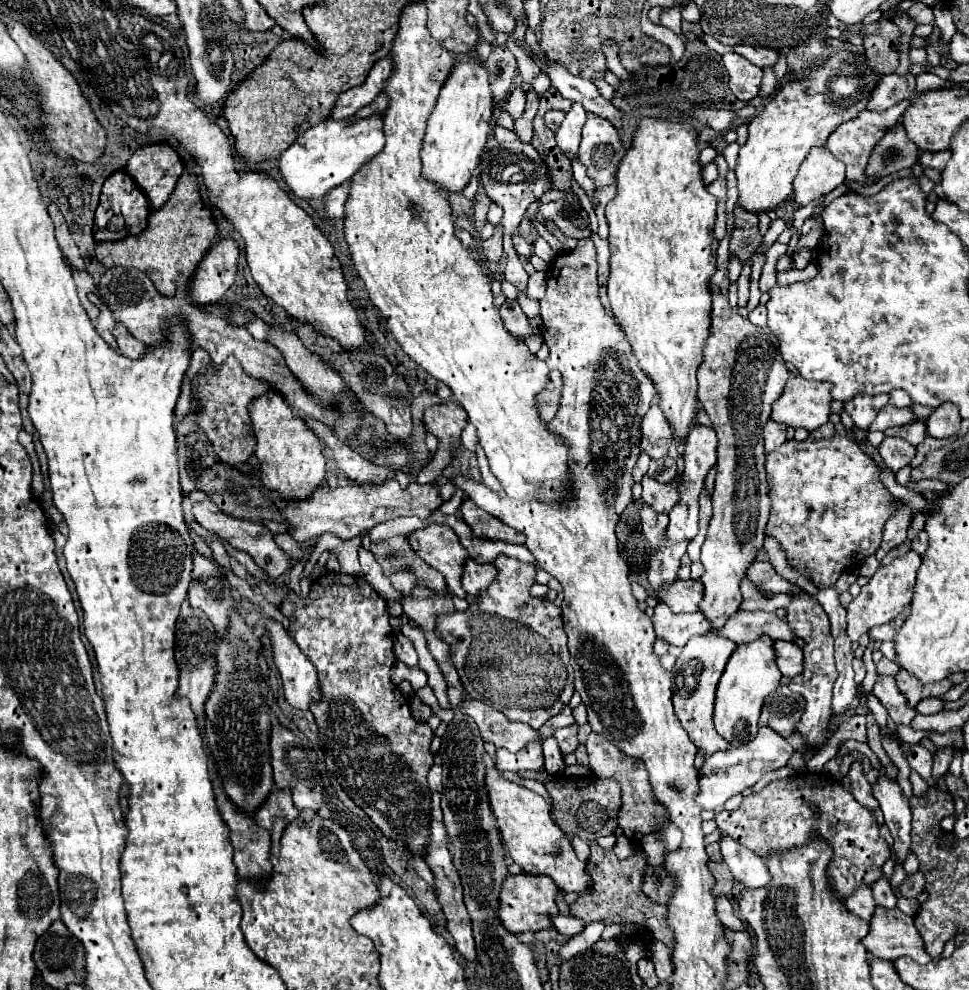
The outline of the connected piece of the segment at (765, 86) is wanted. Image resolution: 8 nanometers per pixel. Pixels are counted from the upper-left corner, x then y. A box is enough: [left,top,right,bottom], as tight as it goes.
[760,69,778,97]

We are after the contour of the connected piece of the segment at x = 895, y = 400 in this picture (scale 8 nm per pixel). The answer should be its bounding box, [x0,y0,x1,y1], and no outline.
[888,389,914,407]

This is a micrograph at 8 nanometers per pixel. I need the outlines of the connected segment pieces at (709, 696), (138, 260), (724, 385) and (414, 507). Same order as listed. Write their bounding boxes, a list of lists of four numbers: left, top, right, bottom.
[[672,633,736,757],[96,171,216,297],[698,287,788,627],[278,479,444,541]]

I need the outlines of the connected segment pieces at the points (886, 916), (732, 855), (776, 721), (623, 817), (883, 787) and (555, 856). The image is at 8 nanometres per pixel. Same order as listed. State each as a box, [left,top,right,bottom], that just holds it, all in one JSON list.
[[862,907,932,965],[720,835,770,889],[760,685,804,737],[586,733,660,839],[872,777,912,865],[484,755,592,895]]

